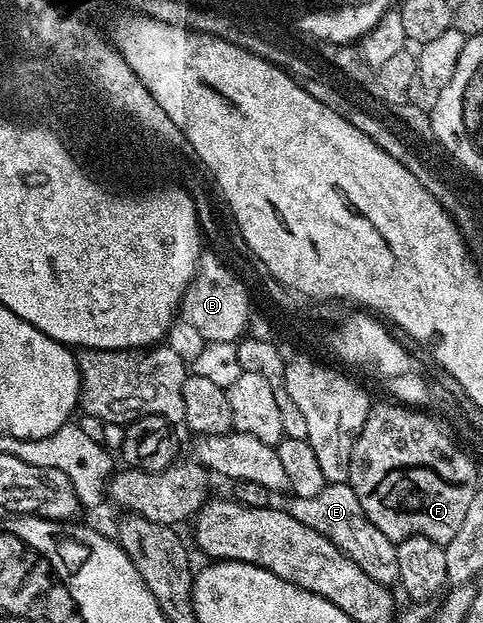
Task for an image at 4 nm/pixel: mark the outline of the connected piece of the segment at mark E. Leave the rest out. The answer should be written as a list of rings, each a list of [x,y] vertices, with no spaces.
[[[326,483],[324,490],[320,490],[320,494],[316,494],[312,498],[294,496],[291,501],[291,504],[288,504],[288,511],[292,514],[292,518],[296,518],[296,522],[304,522],[304,526],[312,526],[312,530],[316,530],[316,534],[324,534],[324,538],[328,538],[328,542],[332,542],[348,558],[352,558],[356,562],[356,566],[360,566],[360,570],[364,570],[364,574],[368,574],[368,578],[387,586],[398,584],[398,563],[396,562],[398,550],[395,541],[389,540],[384,534],[380,534],[380,530],[376,530],[376,526],[372,526],[368,514],[364,514],[364,506],[360,506],[360,498],[356,498],[354,487],[350,483]]]

